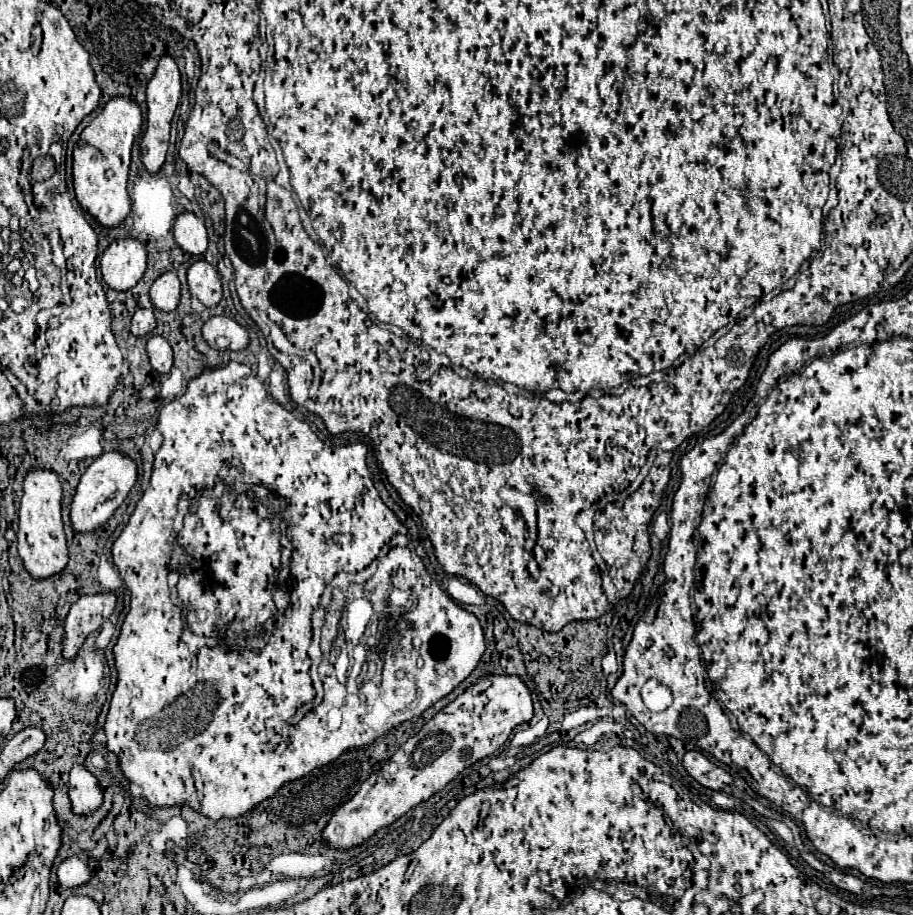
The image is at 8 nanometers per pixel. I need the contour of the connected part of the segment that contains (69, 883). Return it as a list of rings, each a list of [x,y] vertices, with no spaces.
[[[78,856],[66,858],[66,860],[58,866],[58,884],[60,884],[62,888],[82,886],[82,884],[90,882],[90,878],[92,878],[90,868],[88,868]]]

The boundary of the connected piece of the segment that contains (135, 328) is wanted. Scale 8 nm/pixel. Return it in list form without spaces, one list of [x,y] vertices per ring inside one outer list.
[[[146,308],[136,310],[136,314],[132,316],[130,332],[132,332],[134,336],[146,336],[146,334],[148,334],[148,332],[152,332],[154,328],[156,328],[154,312],[152,312],[152,310],[146,310]]]

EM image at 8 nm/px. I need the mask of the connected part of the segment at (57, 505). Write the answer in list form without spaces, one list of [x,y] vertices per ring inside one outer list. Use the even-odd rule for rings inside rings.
[[[44,468],[28,470],[24,478],[24,496],[20,502],[18,524],[18,552],[28,574],[34,580],[46,580],[60,574],[68,564],[68,546],[62,522],[62,482],[60,474]]]

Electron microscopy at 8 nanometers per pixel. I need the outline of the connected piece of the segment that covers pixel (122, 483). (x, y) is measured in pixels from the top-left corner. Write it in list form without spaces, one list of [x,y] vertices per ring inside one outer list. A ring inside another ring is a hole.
[[[108,450],[100,458],[96,458],[90,464],[90,468],[82,474],[82,480],[76,488],[76,496],[70,506],[72,528],[76,532],[90,532],[108,522],[108,518],[112,518],[116,508],[126,500],[128,492],[134,488],[136,478],[138,478],[138,468],[130,456],[118,450]]]

